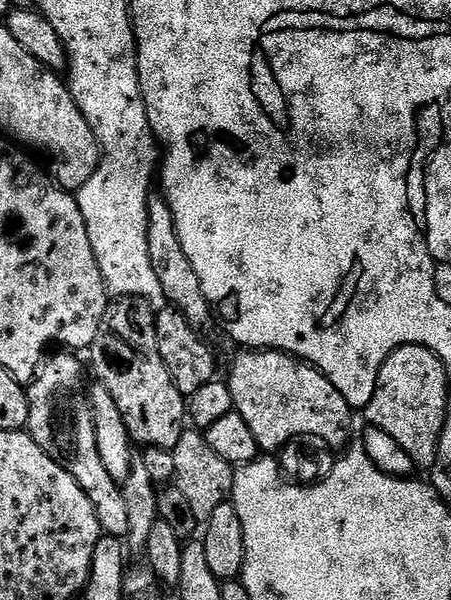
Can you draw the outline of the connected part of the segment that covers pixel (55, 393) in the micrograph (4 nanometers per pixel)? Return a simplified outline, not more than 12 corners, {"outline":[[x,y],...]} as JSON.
{"outline":[[77,354],[28,385],[28,434],[88,493],[103,532],[129,536]]}

